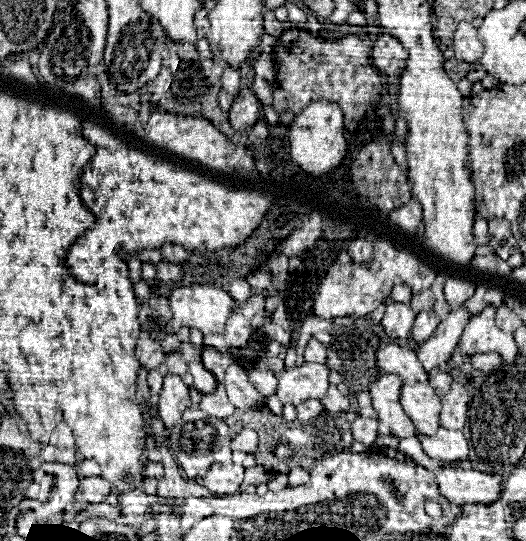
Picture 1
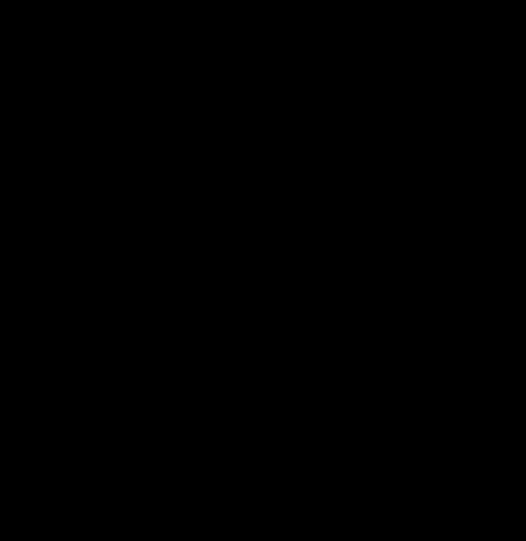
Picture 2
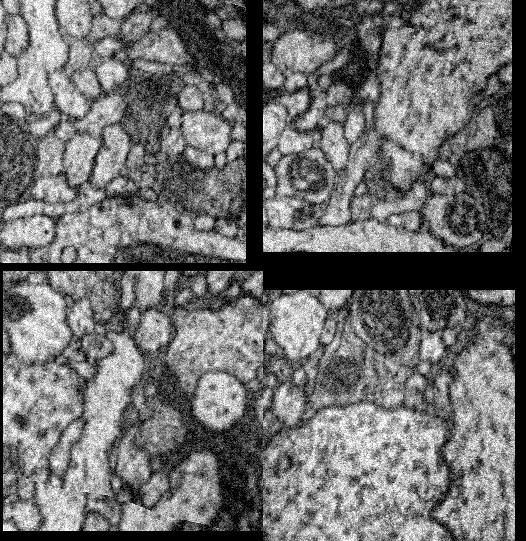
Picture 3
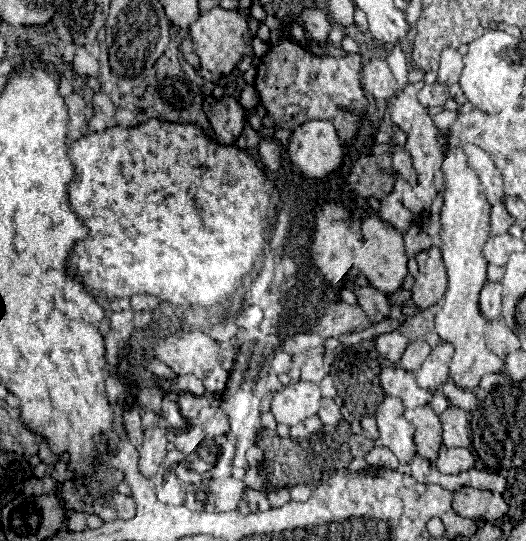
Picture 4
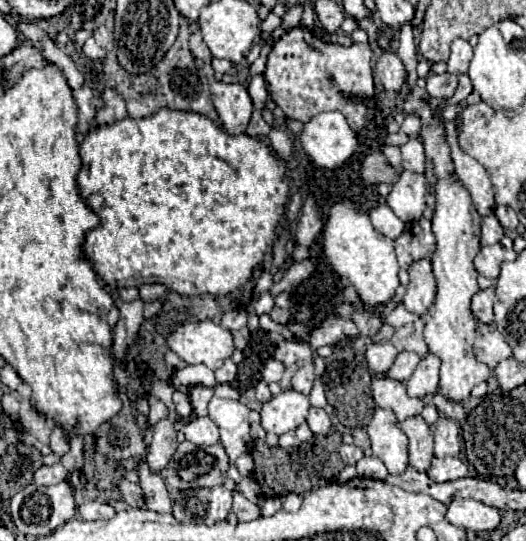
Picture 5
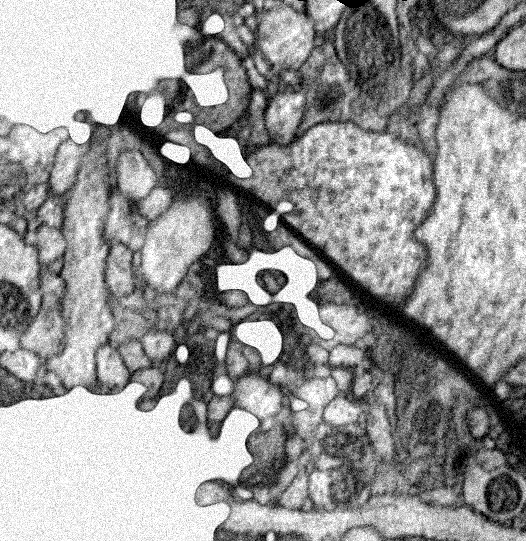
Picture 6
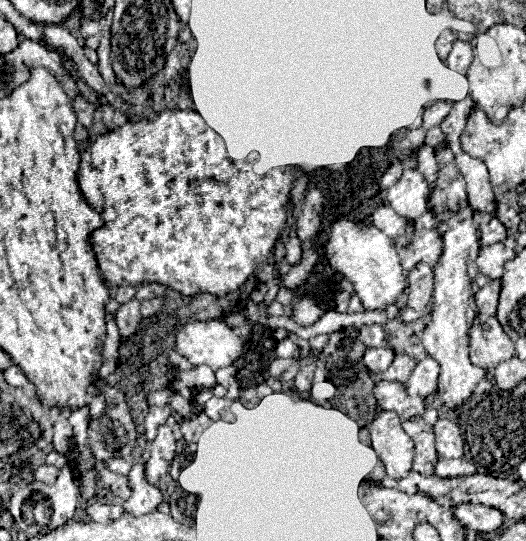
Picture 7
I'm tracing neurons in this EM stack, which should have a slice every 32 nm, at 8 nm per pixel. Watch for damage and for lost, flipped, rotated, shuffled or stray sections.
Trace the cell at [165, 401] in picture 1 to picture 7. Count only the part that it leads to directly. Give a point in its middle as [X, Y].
[163, 452]

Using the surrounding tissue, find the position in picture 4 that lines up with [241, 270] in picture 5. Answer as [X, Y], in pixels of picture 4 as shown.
[231, 280]

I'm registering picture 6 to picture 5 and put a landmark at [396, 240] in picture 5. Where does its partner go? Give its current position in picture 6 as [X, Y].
[146, 221]

